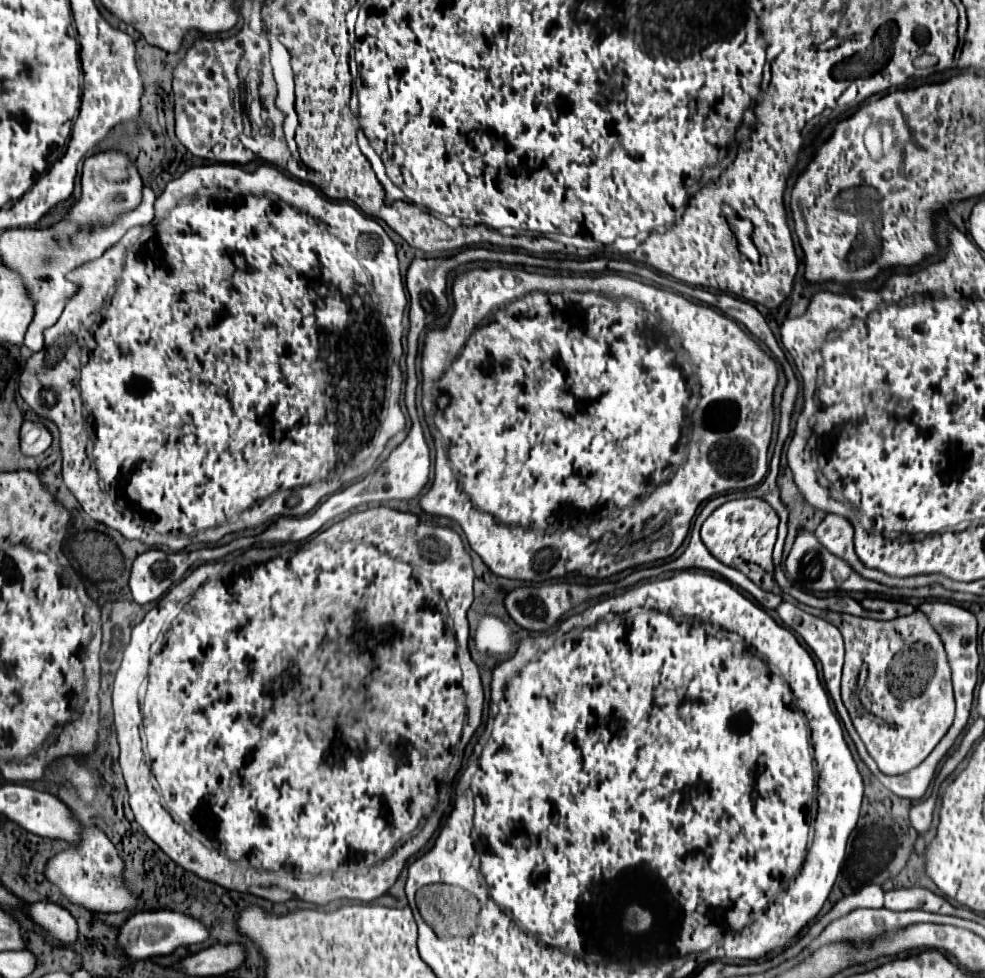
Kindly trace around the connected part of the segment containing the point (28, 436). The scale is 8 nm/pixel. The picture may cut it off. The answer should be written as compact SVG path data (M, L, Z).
M23 422L21 426L21 452L25 456L39 456L51 446L51 434L43 424Z

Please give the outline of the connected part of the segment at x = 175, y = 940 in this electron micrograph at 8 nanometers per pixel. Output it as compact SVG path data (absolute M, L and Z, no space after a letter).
M157 910L157 912L137 912L137 914L133 914L121 926L117 940L119 940L119 946L123 948L123 952L127 956L131 956L135 960L143 960L143 958L151 958L151 956L173 954L175 948L203 942L207 936L209 936L209 932L195 918L179 914L179 912L171 912L171 910Z

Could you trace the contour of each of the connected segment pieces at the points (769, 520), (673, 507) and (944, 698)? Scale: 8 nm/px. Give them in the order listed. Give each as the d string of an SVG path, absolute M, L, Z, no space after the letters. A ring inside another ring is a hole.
M743 498L743 500L731 500L719 506L701 528L701 540L711 550L711 554L721 560L723 564L737 568L745 576L749 576L755 584L761 586L761 578L773 578L771 568L767 566L773 554L773 546L777 540L777 524L779 518L775 510L761 498Z
M473 262L473 263L469 263L469 264L467 264L467 265L464 265L464 266L460 266L460 267L459 267L459 268L457 268L457 269L456 269L456 270L454 270L454 271L452 271L452 272L451 272L451 273L450 273L450 274L449 274L449 275L448 275L448 277L447 277L447 291L446 291L446 294L447 294L447 297L448 297L448 301L449 301L449 305L450 305L450 307L449 307L449 310L448 310L448 312L447 312L447 313L446 313L446 314L445 314L445 316L442 316L442 317L441 317L441 318L437 318L437 320L435 320L435 322L438 322L438 323L433 323L433 324L431 324L431 325L430 325L430 326L429 326L429 327L428 327L428 328L427 328L427 329L429 329L429 328L442 328L442 327L444 327L444 326L445 326L445 325L446 325L446 323L447 323L447 322L448 322L448 321L449 321L449 319L450 319L450 317L451 317L451 322L449 322L449 324L447 324L447 326L445 326L445 328L443 328L443 330L433 330L433 332L429 332L429 334L427 334L427 338L425 338L425 336L426 336L426 333L427 333L427 330L426 330L426 331L424 331L424 332L423 332L423 333L422 333L422 334L421 334L421 336L420 336L420 339L419 339L419 352L422 352L422 349L423 349L423 362L420 362L420 357L421 357L421 356L420 356L420 353L419 353L419 355L418 355L418 357L417 357L417 360L416 360L416 372L417 372L417 376L418 376L418 379L419 379L419 386L418 386L418 388L417 388L417 393L416 393L416 407L417 407L417 411L418 411L418 415L419 415L419 418L420 418L420 422L421 422L421 425L422 425L422 428L423 428L423 431L424 431L424 436L425 436L425 438L426 438L426 440L427 440L427 444L428 444L428 445L429 445L429 448L430 448L430 458L431 458L431 470L430 470L430 477L429 477L429 482L428 482L428 484L427 484L427 488L426 488L426 489L429 489L429 488L430 488L430 486L431 486L431 485L432 485L432 483L433 483L433 486L431 486L431 490L429 490L429 492L425 492L425 494L423 494L423 496L421 496L421 508L423 508L423 510L425 510L425 512L429 512L429 514L435 514L435 516L447 516L447 518L451 518L451 520L455 520L455 522L457 522L457 524L459 524L459 526L461 526L461 528L463 528L463 532L465 532L465 536L467 536L467 540L469 540L469 546L471 546L471 548L473 548L473 550L475 550L475 552L477 552L477 554L479 554L479 556L481 556L481 560L483 560L483 562L485 562L485 564L487 564L487 566L489 566L489 570L491 570L491 572L493 572L493 574L497 574L497 576L505 576L505 578L517 578L517 580L525 580L525 582L527 582L527 580L531 580L531 582L547 582L547 580L553 580L553 578L563 578L563 576L567 576L567 574L583 574L583 576L589 576L589 578L607 578L607 576L613 576L613 574L617 574L617 572L623 572L623 570L627 570L627 568L635 568L635 566L639 566L639 564L647 564L647 562L655 562L655 560L660 560L660 561L657 561L657 562L655 562L655 563L654 563L654 565L659 565L659 564L662 564L662 563L664 563L664 562L665 562L665 561L669 561L669 560L675 560L675 558L678 558L678 557L679 557L679 556L680 556L680 555L681 555L681 554L682 554L682 553L683 553L683 552L684 552L684 551L685 551L685 549L686 549L686 548L687 548L687 546L688 546L688 543L689 543L689 536L688 536L688 537L687 537L687 538L686 538L686 539L685 539L685 536L687 536L687 532L689 532L689 526L691 526L691 518L693 518L693 516L695 516L695 512L697 512L697 514L699 514L699 512L700 512L700 511L701 511L701 509L702 509L702 508L703 508L703 507L704 507L704 506L705 506L705 505L706 505L706 503L707 503L707 502L708 502L708 501L709 501L709 500L710 500L710 499L708 499L708 500L707 500L707 498L709 498L709 496L714 496L714 497L715 497L715 494L723 494L723 492L729 492L729 490L745 490L745 488L749 488L749 486L757 486L757 484L759 484L759 482L761 482L761 480L763 480L763 478L765 478L765 474L767 474L767 448L769 448L769 449L768 449L768 460L769 460L769 461L770 461L770 459L771 459L771 457L772 457L772 454L773 454L773 451L774 451L774 447L775 447L775 445L776 445L776 441L777 441L777 435L778 435L778 434L777 434L777 433L778 433L778 429L779 429L779 420L780 420L780 403L781 403L781 400L782 400L782 394L783 394L783 391L784 391L784 388L785 388L785 386L786 386L786 377L785 377L785 375L784 375L784 374L783 374L783 373L784 373L784 372L783 372L783 370L782 370L782 369L779 369L779 382L778 382L778 384L777 384L777 364L775 364L775 360L773 360L773 358L771 358L771 356L767 356L767 354L765 354L765 352L763 352L763 350L761 350L761 348L759 348L759 346L757 346L757 344L755 344L755 340L753 340L753 338L749 338L749 336L747 336L747 334L745 334L745 332L743 332L743 330L741 330L741 328L739 328L739 326L737 326L737 324L735 324L735 322L733 322L733 320L731 320L731 318L727 318L727 316L723 316L723 314L721 314L721 312L717 312L717 310L713 310L713 308L709 308L709 306L699 306L699 304L693 304L693 302L689 302L689 300L685 300L685 298L681 298L681 296L679 296L679 294L675 294L675 292L669 292L669 290L661 290L661 288L655 288L655 286L651 286L651 285L649 285L649 284L644 284L644 283L641 283L641 282L635 282L635 280L634 280L634 279L632 279L632 278L628 278L628 277L624 277L624 276L623 276L623 275L621 275L621 274L618 274L618 273L607 273L607 274L602 274L602 275L598 275L598 276L596 276L596 277L592 277L592 276L573 276L573 274L565 274L565 273L558 273L558 274L553 274L553 275L542 275L542 274L537 274L537 273L529 273L529 272L523 272L523 270L522 270L522 269L518 269L518 268L517 268L517 267L511 267L511 266L507 266L507 265L502 265L502 264L497 264L497 265L495 265L495 263L490 263L490 262ZM687 366L695 366L695 368L697 368L697 376L699 376L699 384L697 384L697 376L693 376L693 370L691 370L691 368L687 368ZM439 390L441 390L441 398L439 398L439 400L437 400L437 406L439 406L439 412L437 412L437 416L435 416L435 425L434 425L434 423L433 423L433 416L434 416L434 412L435 412L435 408L436 408L436 406L435 406L435 402L434 402L434 400L436 400L436 398L437 398L437 397L438 397L438 396L439 396L439 395L440 395L440 391L439 391ZM435 426L437 426L437 428L439 428L439 432L441 432L441 434L443 434L443 438L445 438L445 446L447 446L447 452L449 452L449 460L451 460L451 466L453 466L453 472L455 472L455 474L457 474L457 476L455 476L455 474L453 474L453 472L451 472L451 466L449 466L449 460L448 460L448 459L447 459L447 452L446 452L446 449L445 449L445 448L443 448L443 444L442 444L442 439L443 439L443 438L442 438L442 436L441 436L441 434L440 434L440 433L439 433L439 432L438 432L438 430L437 430L437 429L436 429L436 427L435 427ZM739 438L741 438L741 440L747 440L747 446L751 446L751 448L753 448L753 450L755 450L755 462L745 462L745 458L743 458L743 450L731 450L731 452L711 452L711 448L713 448L713 446L715 446L715 444L741 444L741 442L739 442ZM711 460L731 460L731 470L715 470L715 468L713 468L713 464L711 464Z
M923 612L889 622L849 614L841 614L841 618L841 624L847 624L845 648L857 654L857 660L847 660L847 664L867 664L869 668L861 702L873 716L881 718L881 722L857 718L855 728L883 774L905 774L931 754L953 724L955 702L943 644Z

